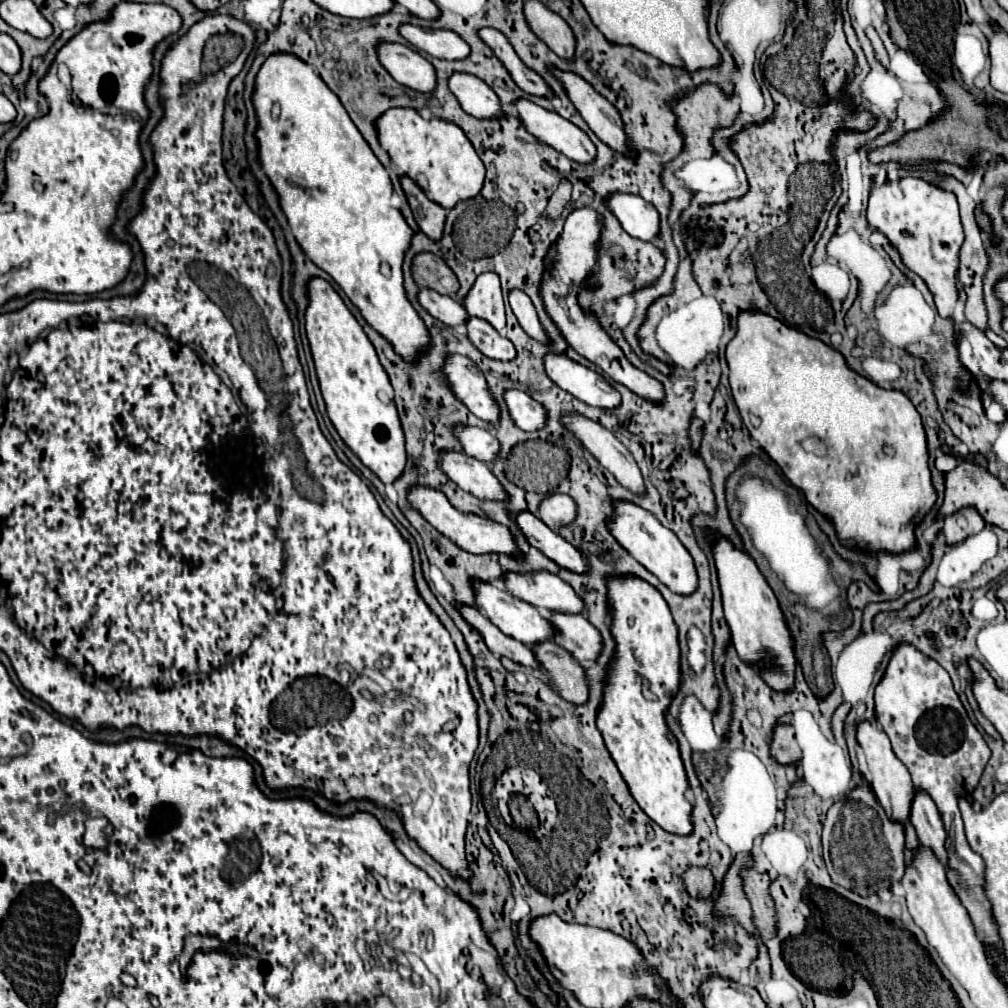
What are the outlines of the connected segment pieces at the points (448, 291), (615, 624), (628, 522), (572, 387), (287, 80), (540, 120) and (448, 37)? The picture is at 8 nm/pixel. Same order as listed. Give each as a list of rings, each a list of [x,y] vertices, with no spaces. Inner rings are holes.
[[[420,252],[412,258],[412,278],[420,288],[430,288],[446,296],[452,296],[460,286],[446,262],[430,252]]]
[[[622,574],[622,576],[608,576],[606,578],[608,588],[608,624],[612,638],[616,642],[614,646],[614,658],[610,660],[606,668],[606,680],[602,688],[602,702],[596,712],[596,728],[600,730],[606,750],[610,752],[616,768],[620,770],[630,794],[638,802],[638,806],[644,810],[644,814],[654,820],[658,826],[662,826],[666,832],[674,834],[690,834],[690,812],[692,806],[684,798],[684,792],[688,790],[688,778],[680,760],[678,742],[670,736],[670,730],[664,722],[664,712],[672,700],[672,696],[678,692],[680,684],[680,648],[678,648],[678,630],[672,620],[670,608],[662,594],[650,586],[646,580],[638,580],[638,576]]]
[[[612,502],[612,516],[608,528],[622,548],[626,548],[646,570],[650,570],[662,584],[676,594],[692,594],[698,586],[694,560],[672,530],[662,526],[658,518],[634,502]]]
[[[544,354],[544,370],[556,386],[590,406],[614,408],[620,404],[620,394],[604,376],[570,360],[564,354]]]
[[[274,52],[270,54],[264,64],[260,66],[258,74],[256,74],[256,88],[252,92],[252,104],[254,104],[254,110],[256,110],[256,120],[258,120],[258,126],[254,130],[254,138],[258,142],[258,162],[264,170],[264,174],[268,176],[268,180],[272,182],[276,194],[278,194],[278,200],[280,200],[280,208],[282,212],[286,214],[286,220],[292,228],[292,234],[296,238],[296,242],[300,244],[300,248],[304,250],[304,254],[318,266],[322,268],[324,272],[328,272],[334,282],[344,290],[344,294],[352,300],[352,304],[362,312],[364,320],[374,328],[378,330],[386,340],[392,342],[394,350],[408,362],[412,362],[416,358],[416,352],[426,348],[428,346],[428,330],[422,322],[422,318],[416,314],[416,310],[412,308],[412,304],[406,300],[406,294],[404,294],[404,286],[402,286],[402,258],[404,258],[404,252],[408,250],[410,246],[410,238],[412,238],[412,230],[410,226],[406,224],[406,220],[402,218],[400,210],[396,210],[390,202],[390,196],[392,196],[392,182],[390,182],[390,176],[388,172],[384,170],[384,166],[380,164],[380,160],[374,156],[374,152],[370,152],[370,146],[366,144],[366,140],[362,138],[362,134],[358,132],[358,128],[354,126],[354,122],[350,120],[348,112],[344,110],[344,106],[340,104],[338,96],[334,96],[334,92],[324,84],[324,80],[312,70],[310,64],[306,64],[304,60],[298,60],[298,56],[294,56],[292,52]],[[306,192],[324,192],[324,196],[306,196]],[[382,266],[390,266],[390,276],[386,276],[382,272]]]
[[[526,98],[516,100],[514,106],[518,108],[518,116],[524,128],[534,134],[540,142],[552,146],[554,150],[566,154],[570,160],[576,162],[586,164],[594,160],[596,146],[578,126]]]
[[[402,24],[398,30],[414,48],[428,52],[434,58],[462,60],[470,54],[470,46],[456,32],[420,28],[412,24]]]

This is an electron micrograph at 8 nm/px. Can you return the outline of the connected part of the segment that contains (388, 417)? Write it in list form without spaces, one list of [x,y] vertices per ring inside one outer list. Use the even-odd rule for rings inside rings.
[[[312,276],[306,284],[306,296],[306,336],[310,342],[320,392],[326,402],[326,414],[344,444],[362,460],[362,464],[368,466],[384,484],[390,484],[404,470],[406,450],[394,404],[384,404],[378,398],[378,392],[392,398],[388,376],[362,326],[326,280]]]

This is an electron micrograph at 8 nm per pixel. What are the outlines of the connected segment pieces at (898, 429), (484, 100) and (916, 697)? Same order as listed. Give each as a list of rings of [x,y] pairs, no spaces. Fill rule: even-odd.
[[[750,308],[750,310],[740,310],[738,312],[738,326],[736,326],[736,334],[734,338],[728,342],[726,346],[726,362],[730,368],[730,388],[732,388],[732,396],[734,402],[740,410],[740,416],[750,432],[750,436],[770,454],[770,458],[780,466],[780,470],[784,472],[784,476],[804,492],[806,500],[824,516],[828,516],[834,522],[834,528],[840,536],[840,540],[844,544],[852,544],[852,546],[860,546],[866,552],[894,552],[894,554],[902,554],[914,548],[914,524],[922,520],[922,516],[934,506],[936,502],[936,492],[930,484],[930,470],[928,470],[928,452],[926,452],[926,434],[920,422],[920,414],[914,408],[914,404],[898,390],[884,390],[880,386],[876,386],[874,382],[870,382],[868,378],[852,372],[842,354],[836,352],[834,348],[826,346],[820,340],[814,340],[790,326],[786,326],[784,322],[780,322],[778,318],[758,310],[758,308]],[[804,438],[818,438],[826,444],[826,456],[816,456],[812,452],[806,452],[802,448],[802,440]]]
[[[452,72],[448,78],[448,88],[458,98],[464,112],[468,112],[470,116],[496,118],[502,114],[500,102],[494,90],[472,74]]]
[[[900,642],[894,648],[886,672],[876,686],[874,700],[876,722],[890,738],[894,754],[908,768],[914,786],[926,790],[942,814],[942,822],[948,832],[946,848],[950,854],[950,870],[946,872],[948,882],[966,906],[978,938],[984,942],[1000,942],[998,924],[982,892],[982,858],[970,848],[958,810],[958,796],[968,796],[976,788],[990,758],[990,748],[970,722],[958,694],[952,688],[948,672],[936,660],[924,656],[908,642]]]

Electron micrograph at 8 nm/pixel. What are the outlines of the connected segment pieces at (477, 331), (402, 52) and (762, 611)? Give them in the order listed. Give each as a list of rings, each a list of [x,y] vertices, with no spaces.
[[[470,316],[466,320],[466,330],[468,330],[468,340],[488,358],[496,360],[512,360],[516,356],[516,350],[512,342],[504,336],[500,336],[486,320]]]
[[[380,42],[376,44],[378,60],[386,72],[400,84],[414,88],[418,92],[432,92],[436,86],[434,66],[422,58],[418,52],[404,44]]]
[[[706,530],[708,542],[712,546],[712,556],[718,572],[718,582],[720,582],[720,592],[722,592],[722,604],[724,604],[724,616],[726,622],[732,630],[732,644],[736,652],[740,654],[742,660],[746,662],[760,662],[762,652],[768,652],[766,656],[778,664],[778,670],[774,672],[764,672],[764,680],[768,682],[770,688],[774,690],[790,690],[792,680],[794,680],[794,664],[796,664],[796,654],[794,654],[794,642],[792,636],[786,628],[782,610],[778,606],[778,600],[764,580],[762,572],[758,570],[754,558],[744,552],[742,548],[736,548],[726,536]]]

